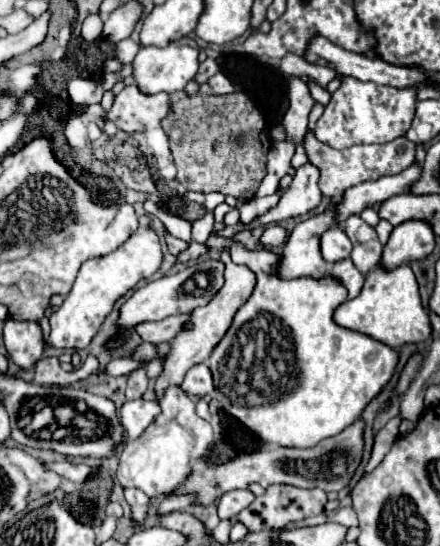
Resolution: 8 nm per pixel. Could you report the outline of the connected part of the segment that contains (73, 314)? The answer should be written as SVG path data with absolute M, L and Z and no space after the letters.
M152 229L134 231L130 239L124 241L116 251L104 257L94 257L84 261L72 285L72 291L68 293L64 303L50 315L50 335L46 339L46 345L52 349L88 347L92 337L98 333L100 323L114 309L114 303L120 297L124 297L128 291L132 291L138 281L152 277L154 271L158 271L160 263L162 263L160 239Z

